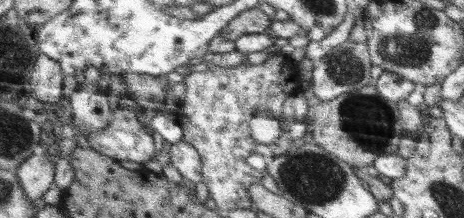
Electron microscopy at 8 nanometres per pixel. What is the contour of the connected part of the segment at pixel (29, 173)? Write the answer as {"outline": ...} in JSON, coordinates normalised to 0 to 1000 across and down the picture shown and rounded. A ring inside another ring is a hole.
{"outline":[[[80,697],[39,775],[50,858],[73,917],[95,904],[116,858],[121,761],[121,729]]]}

